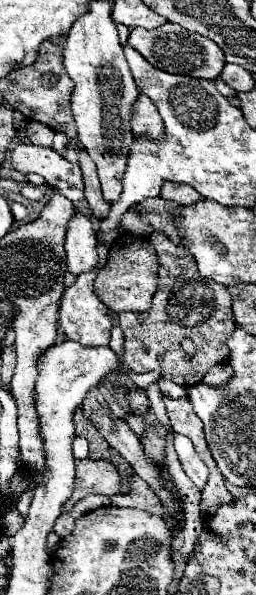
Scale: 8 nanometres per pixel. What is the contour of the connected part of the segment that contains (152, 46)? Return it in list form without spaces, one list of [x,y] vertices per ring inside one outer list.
[[[165,23],[161,27],[155,29],[131,29],[129,41],[127,41],[135,51],[139,51],[153,67],[167,71],[167,73],[175,73],[175,75],[189,75],[189,77],[197,77],[197,79],[217,79],[217,75],[221,73],[221,67],[225,65],[225,57],[219,45],[215,45],[211,39],[187,31],[175,23]]]

